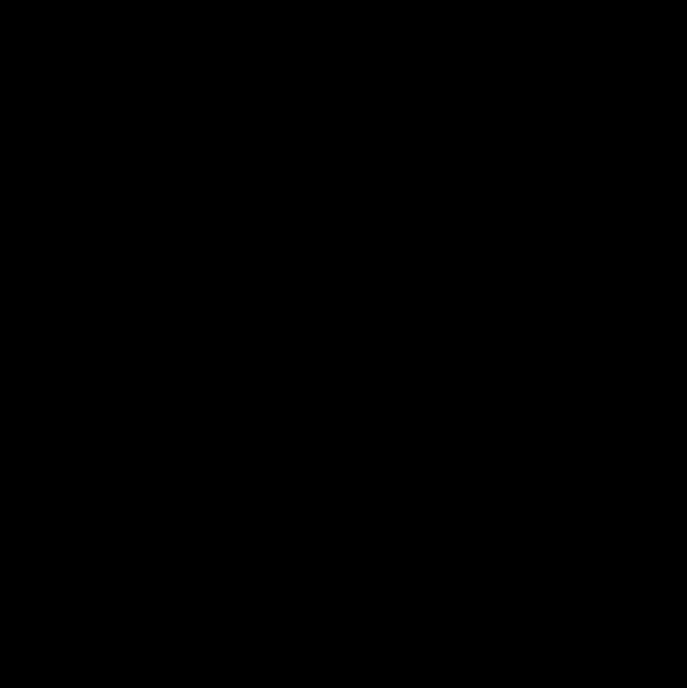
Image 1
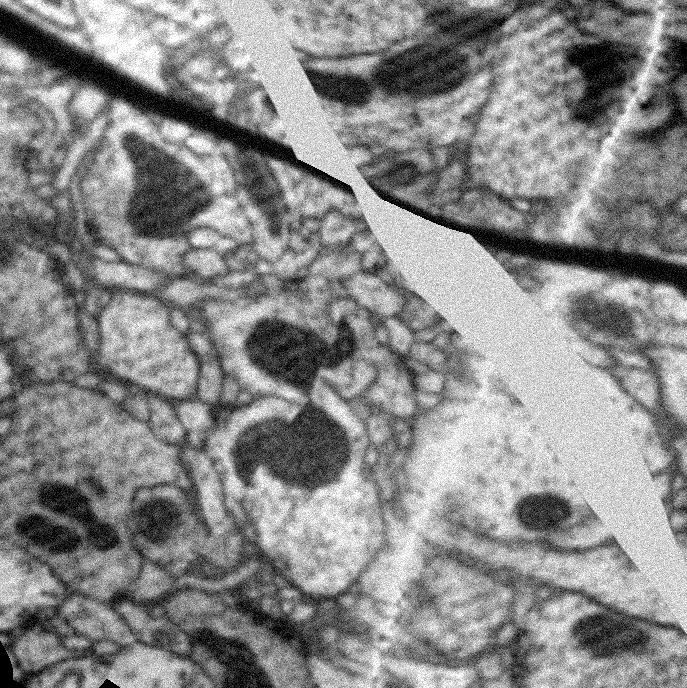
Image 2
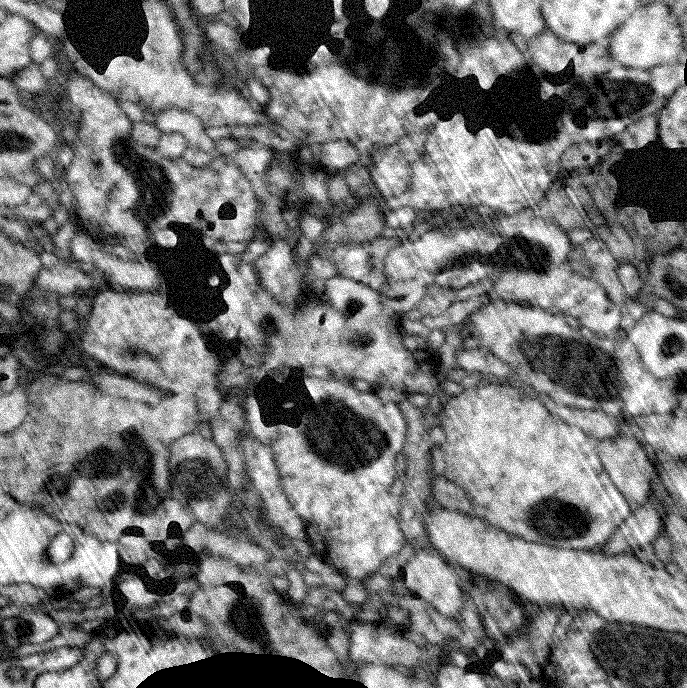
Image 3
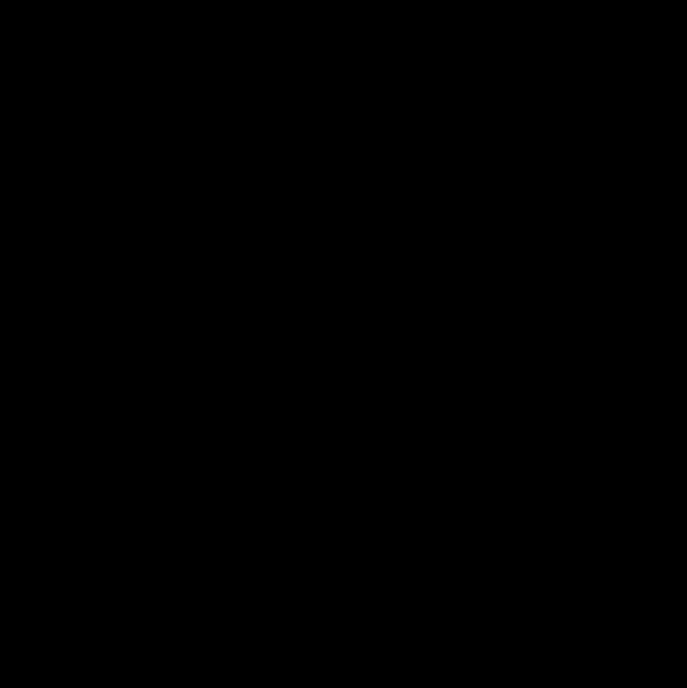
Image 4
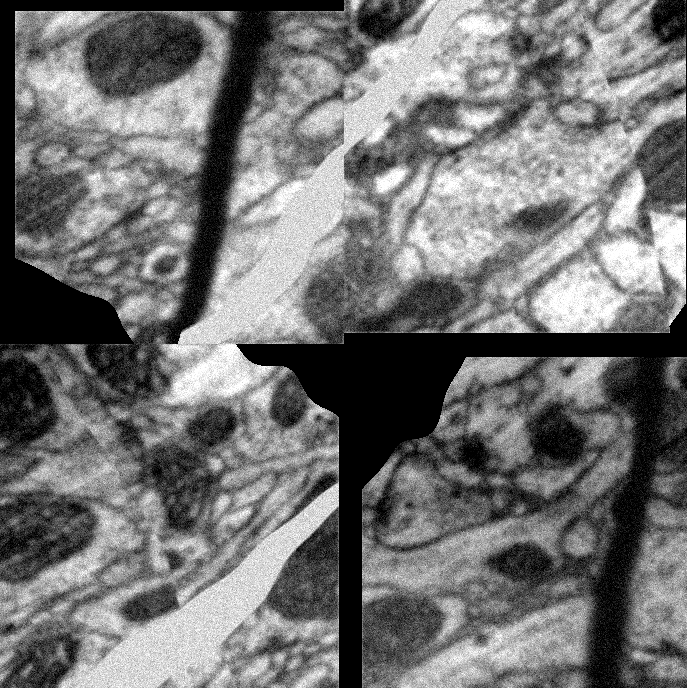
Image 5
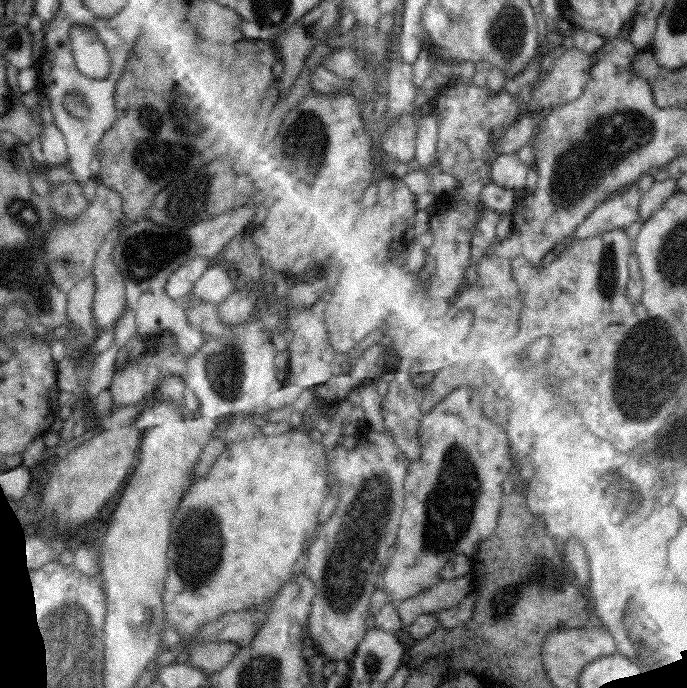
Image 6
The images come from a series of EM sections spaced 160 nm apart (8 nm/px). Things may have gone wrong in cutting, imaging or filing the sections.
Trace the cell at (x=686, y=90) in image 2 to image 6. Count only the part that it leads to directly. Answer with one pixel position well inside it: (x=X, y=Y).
(x=565, y=653)

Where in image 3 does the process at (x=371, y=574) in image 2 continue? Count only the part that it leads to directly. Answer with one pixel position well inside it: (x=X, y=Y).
(x=435, y=580)

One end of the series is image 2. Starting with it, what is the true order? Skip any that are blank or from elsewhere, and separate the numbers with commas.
2, 3, 6, 5

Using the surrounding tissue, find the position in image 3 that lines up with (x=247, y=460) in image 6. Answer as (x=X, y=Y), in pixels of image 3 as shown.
(x=462, y=462)

